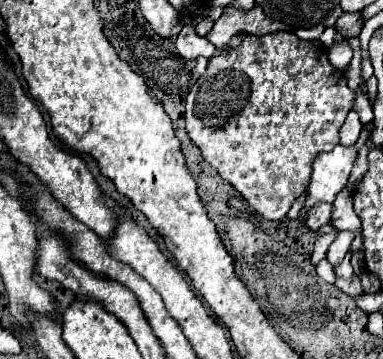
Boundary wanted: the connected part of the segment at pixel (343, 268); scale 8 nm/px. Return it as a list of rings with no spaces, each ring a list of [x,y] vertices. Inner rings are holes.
[[[347,251],[347,255],[343,257],[343,261],[335,267],[335,275],[337,275],[337,277],[347,277],[347,279],[351,279],[351,275],[353,275],[353,267],[351,267],[351,251]]]

